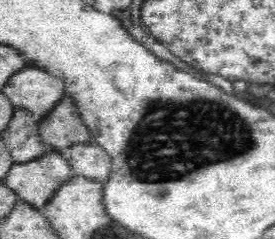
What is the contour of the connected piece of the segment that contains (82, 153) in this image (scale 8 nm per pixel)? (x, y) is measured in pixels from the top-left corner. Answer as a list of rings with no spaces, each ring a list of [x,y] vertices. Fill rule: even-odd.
[[[74,144],[66,153],[74,177],[106,182],[111,178],[112,160],[98,144]]]

